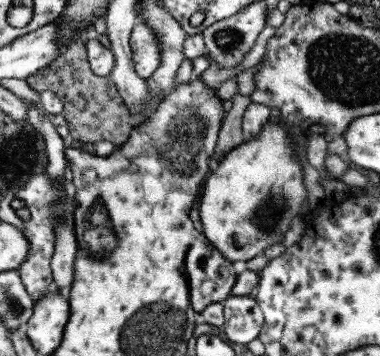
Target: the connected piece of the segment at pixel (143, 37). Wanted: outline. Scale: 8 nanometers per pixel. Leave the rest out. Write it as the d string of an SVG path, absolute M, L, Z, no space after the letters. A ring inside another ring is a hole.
M143 23L135 24L129 35L134 73L142 80L152 76L160 66L160 48L153 31Z

